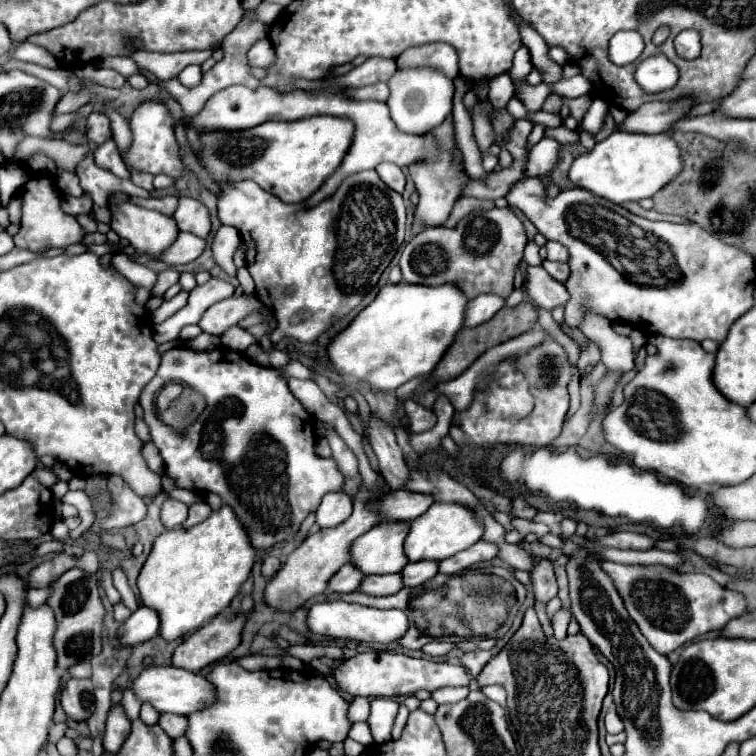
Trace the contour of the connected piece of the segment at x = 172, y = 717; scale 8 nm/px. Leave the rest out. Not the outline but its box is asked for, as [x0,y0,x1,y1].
[157,714,185,738]

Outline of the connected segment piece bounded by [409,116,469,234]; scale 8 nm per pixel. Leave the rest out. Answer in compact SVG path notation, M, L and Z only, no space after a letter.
M449 116L449 120L445 120L445 124L441 124L441 128L435 128L433 134L437 136L437 140L441 142L441 154L435 162L429 162L429 164L411 164L409 166L409 174L417 186L417 192L419 192L419 204L415 208L415 220L413 220L413 234L425 230L425 228L433 228L433 226L441 226L451 210L453 210L453 204L461 198L461 192L465 188L465 184L469 182L469 176L463 168L463 164L459 168L453 168L451 166L451 150L455 146L455 138L453 138L453 120Z

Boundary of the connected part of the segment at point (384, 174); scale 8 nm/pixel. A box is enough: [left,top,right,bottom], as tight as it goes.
[375,162,405,192]

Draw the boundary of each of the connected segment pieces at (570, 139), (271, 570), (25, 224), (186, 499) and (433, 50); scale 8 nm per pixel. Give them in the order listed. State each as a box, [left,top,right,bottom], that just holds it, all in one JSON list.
[[545,125,579,145],[261,556,281,578],[15,176,85,252],[169,488,199,506],[399,42,459,78]]

